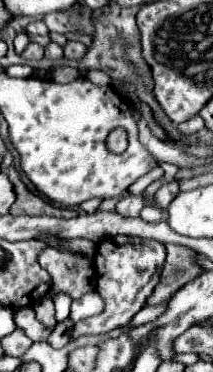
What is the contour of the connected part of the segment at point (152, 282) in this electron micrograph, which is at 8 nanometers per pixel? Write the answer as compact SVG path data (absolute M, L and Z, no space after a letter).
M123 235L101 241L95 253L95 273L97 273L97 291L105 299L105 311L101 315L87 317L75 323L71 339L75 341L83 335L105 335L117 327L129 327L133 315L147 305L147 299L159 285L163 261L165 261L165 245L159 245L159 241L145 241Z

